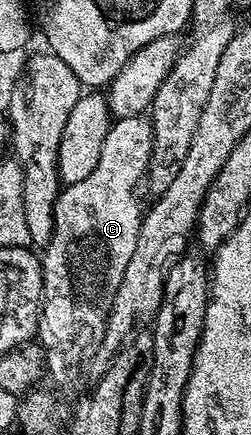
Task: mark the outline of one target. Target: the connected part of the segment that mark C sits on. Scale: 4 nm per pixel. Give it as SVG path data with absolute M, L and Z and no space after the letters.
M143 114L136 117L122 117L117 119L106 134L106 142L102 142L102 154L98 154L98 166L94 166L94 170L86 178L82 178L82 182L74 182L60 189L60 196L54 206L54 234L50 238L50 242L43 245L42 248L40 269L42 270L42 278L44 279L44 303L42 305L42 315L38 329L38 343L44 349L46 372L50 380L52 376L52 380L56 384L74 383L80 376L80 367L91 358L92 352L94 356L94 353L99 349L100 343L102 342L108 315L114 302L114 294L118 292L118 282L122 282L122 274L126 274L126 265L130 262L130 254L134 254L134 242L138 242L142 207L140 208L140 200L136 197L136 187L139 184L141 187L142 181L147 177L153 142L152 121L147 115Z

